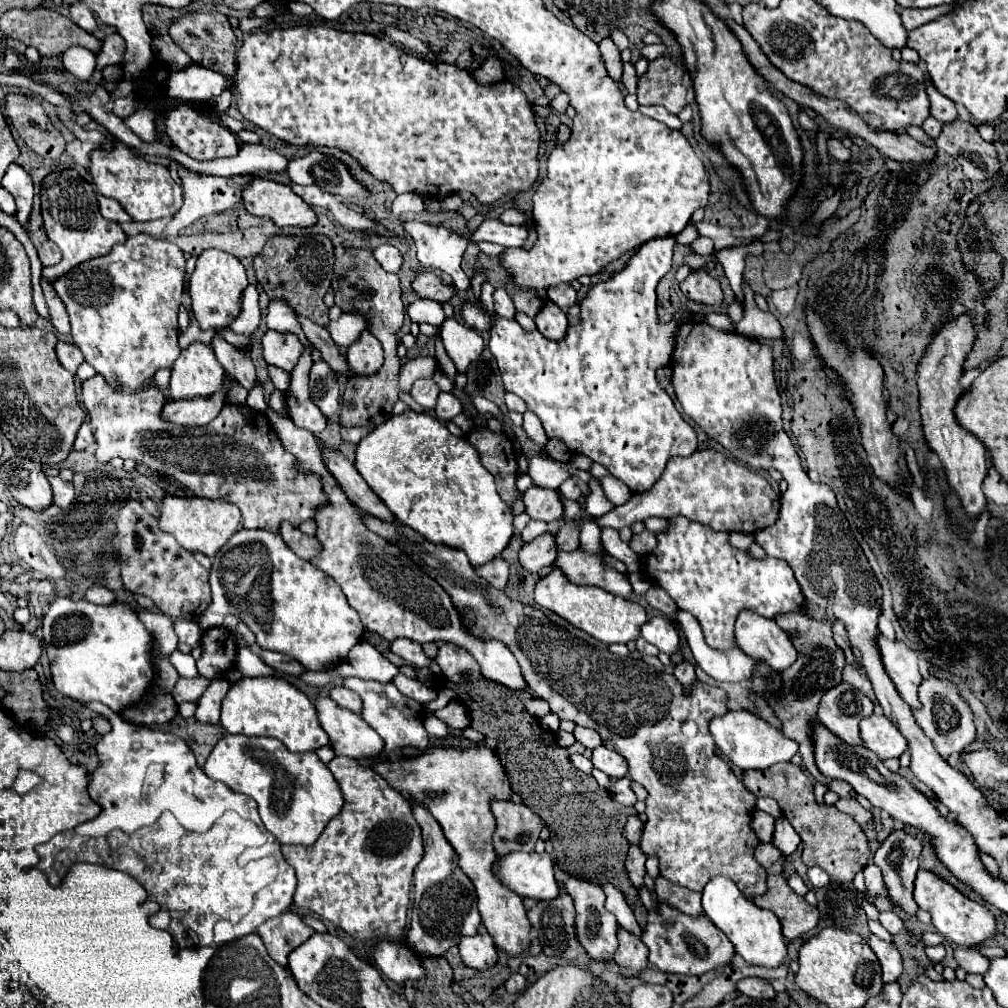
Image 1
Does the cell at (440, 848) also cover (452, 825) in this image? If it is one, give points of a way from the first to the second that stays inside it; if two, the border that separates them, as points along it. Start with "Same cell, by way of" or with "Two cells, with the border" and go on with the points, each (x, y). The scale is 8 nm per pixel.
Two cells, with the border (411, 802), (426, 808), (440, 824), (444, 837), (446, 837), (448, 843), (456, 852), (460, 869), (470, 878), (476, 890)

